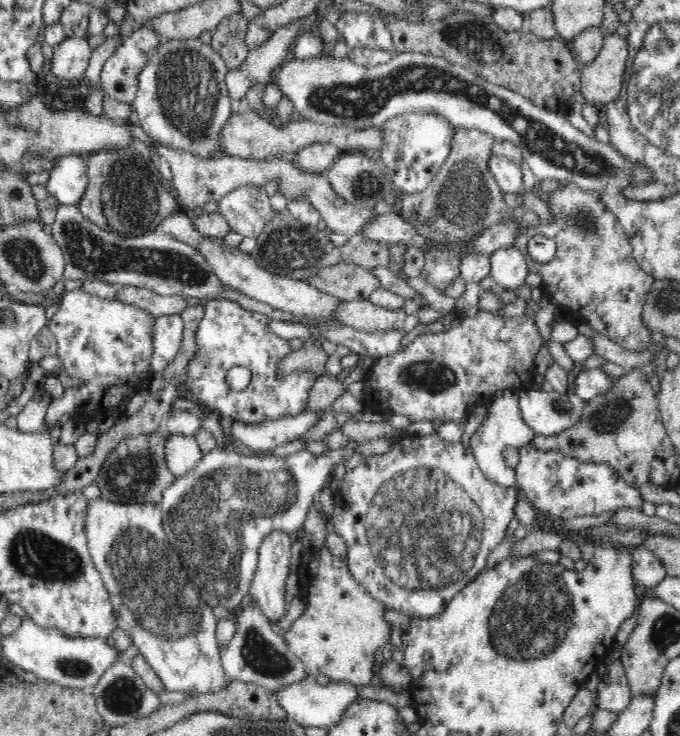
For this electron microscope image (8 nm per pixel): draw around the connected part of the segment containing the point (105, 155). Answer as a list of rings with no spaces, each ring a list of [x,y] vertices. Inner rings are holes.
[[[115,148],[92,152],[85,164],[88,184],[78,207],[92,224],[134,238],[158,228],[165,216],[175,212],[176,203],[169,185],[159,178],[158,171],[144,170],[142,160]]]

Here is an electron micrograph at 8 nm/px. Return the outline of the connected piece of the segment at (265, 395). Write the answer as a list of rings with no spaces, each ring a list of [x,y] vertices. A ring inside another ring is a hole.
[[[215,297],[204,304],[204,318],[200,322],[200,328],[196,332],[196,344],[198,352],[188,368],[186,388],[189,393],[203,403],[208,409],[218,411],[221,415],[230,416],[233,421],[243,424],[261,424],[265,421],[279,420],[280,418],[292,417],[302,414],[304,403],[303,397],[308,396],[312,386],[316,383],[317,376],[312,372],[294,373],[291,376],[278,374],[278,362],[288,356],[292,350],[290,341],[277,337],[268,332],[266,326],[271,321],[266,315],[252,312],[240,303],[234,302],[229,297]],[[236,366],[246,366],[252,374],[252,380],[243,391],[233,391],[226,383],[228,370]]]

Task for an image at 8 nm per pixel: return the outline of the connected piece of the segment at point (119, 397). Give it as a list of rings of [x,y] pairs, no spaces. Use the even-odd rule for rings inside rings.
[[[82,288],[68,290],[61,298],[61,305],[54,313],[50,321],[50,331],[54,333],[57,340],[57,355],[64,365],[64,375],[76,380],[82,380],[84,386],[80,388],[68,388],[64,390],[63,396],[52,400],[46,414],[43,428],[52,428],[62,416],[71,417],[70,421],[76,418],[83,418],[84,421],[91,419],[103,420],[109,415],[116,413],[123,414],[126,405],[140,391],[146,390],[144,384],[151,377],[154,377],[151,368],[154,355],[154,316],[148,311],[124,304],[116,298],[100,298],[96,294],[90,294]]]

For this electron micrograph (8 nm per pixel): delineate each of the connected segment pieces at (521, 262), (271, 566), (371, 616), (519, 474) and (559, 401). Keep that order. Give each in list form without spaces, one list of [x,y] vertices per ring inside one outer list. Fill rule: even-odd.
[[[516,247],[494,250],[489,255],[490,275],[504,289],[515,290],[524,285],[528,276],[528,263]]]
[[[272,532],[264,538],[260,550],[257,550],[255,570],[251,576],[250,587],[247,588],[252,600],[262,609],[269,621],[278,624],[286,615],[286,578],[290,574],[290,537],[287,532]]]
[[[322,550],[320,556],[320,574],[304,578],[304,584],[318,584],[318,594],[310,598],[306,612],[292,624],[286,632],[286,643],[290,650],[306,667],[308,674],[314,679],[318,674],[329,676],[332,681],[349,682],[358,688],[366,686],[372,680],[374,668],[374,654],[387,644],[394,632],[384,622],[384,606],[380,599],[376,599],[361,583],[350,574],[348,562],[336,560],[328,550]]]
[[[531,444],[519,448],[519,462],[515,467],[517,486],[532,504],[536,512],[548,512],[552,518],[569,519],[578,516],[600,516],[602,512],[616,511],[617,509],[639,509],[645,502],[638,488],[632,487],[622,479],[608,464],[582,462],[555,451],[544,451],[534,448]]]
[[[529,388],[519,392],[519,410],[524,423],[542,437],[557,436],[578,422],[586,402],[575,394],[551,389],[538,391]]]

